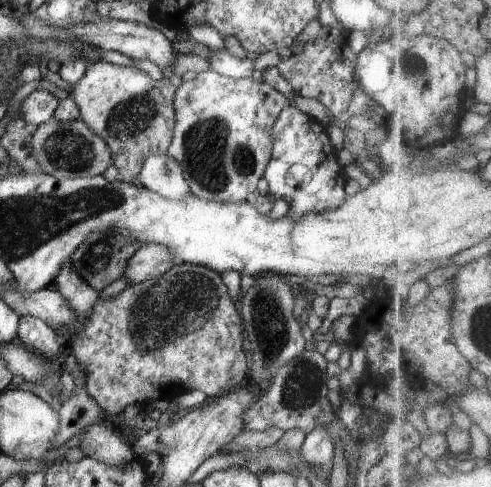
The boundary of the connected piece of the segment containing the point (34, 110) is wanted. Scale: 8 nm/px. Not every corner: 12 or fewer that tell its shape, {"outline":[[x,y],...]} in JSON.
{"outline":[[37,89],[20,104],[20,118],[43,124],[53,118],[58,98]]}

